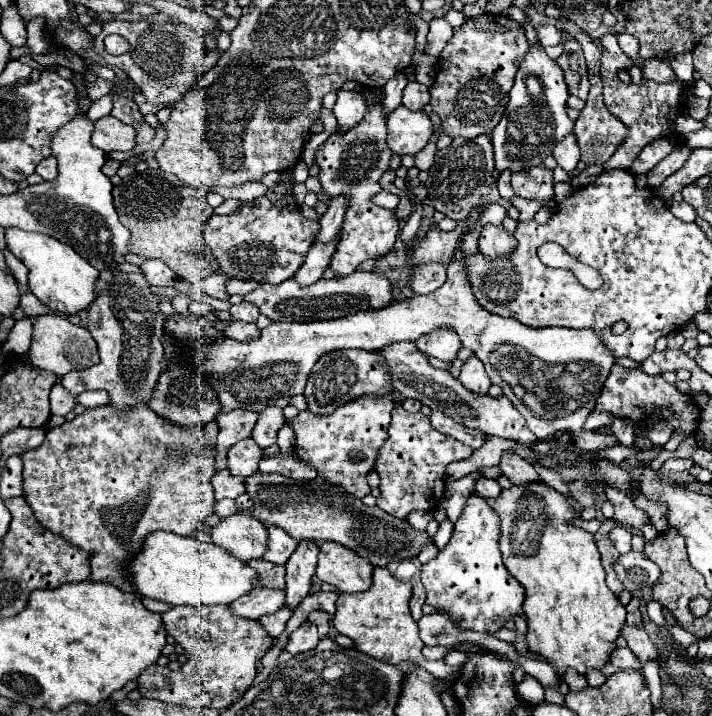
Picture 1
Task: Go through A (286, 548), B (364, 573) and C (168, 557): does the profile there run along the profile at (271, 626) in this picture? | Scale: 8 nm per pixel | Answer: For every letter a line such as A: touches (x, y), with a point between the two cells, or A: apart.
A: apart
B: apart
C: apart

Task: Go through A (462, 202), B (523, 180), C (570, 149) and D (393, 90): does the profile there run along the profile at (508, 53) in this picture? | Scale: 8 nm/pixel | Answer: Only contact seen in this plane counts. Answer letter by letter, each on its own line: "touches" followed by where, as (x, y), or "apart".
A: touches (471, 138)
B: apart
C: apart
D: apart

